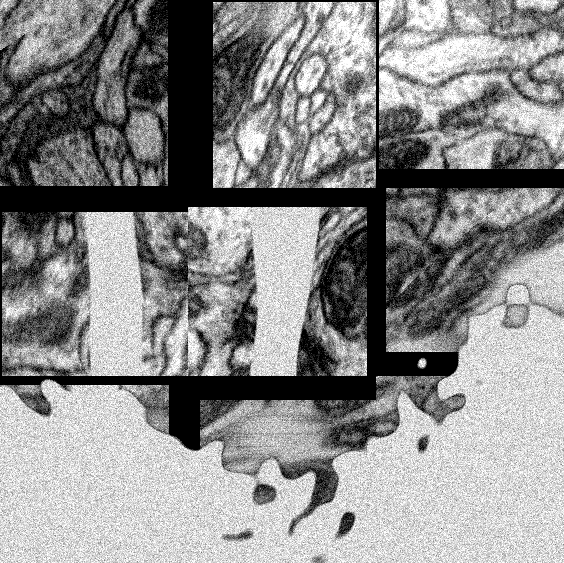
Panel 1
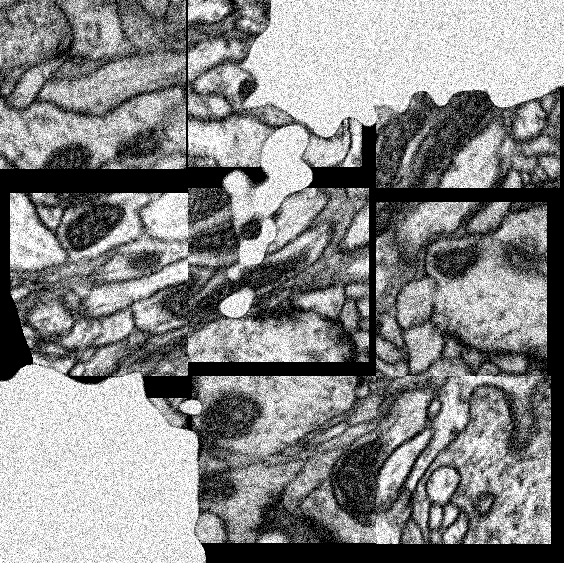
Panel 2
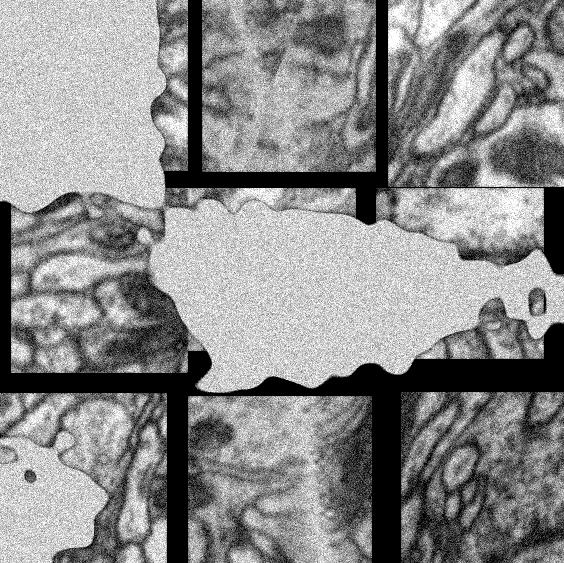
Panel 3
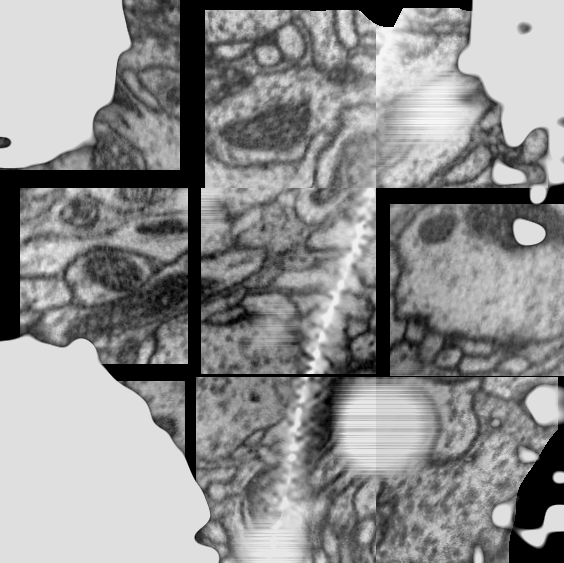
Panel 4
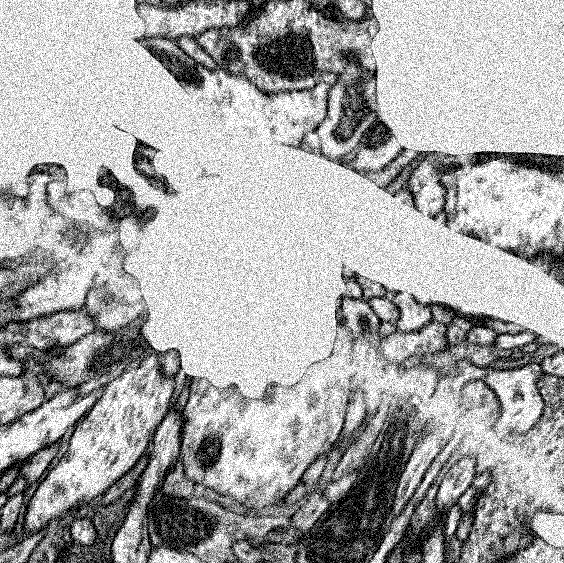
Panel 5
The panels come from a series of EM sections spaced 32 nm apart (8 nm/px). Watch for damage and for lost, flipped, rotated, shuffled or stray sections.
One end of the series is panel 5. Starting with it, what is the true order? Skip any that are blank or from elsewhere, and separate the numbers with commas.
5, 4, 3, 1, 2

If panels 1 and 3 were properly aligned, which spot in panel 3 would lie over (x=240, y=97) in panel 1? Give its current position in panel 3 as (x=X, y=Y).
(x=353, y=502)

